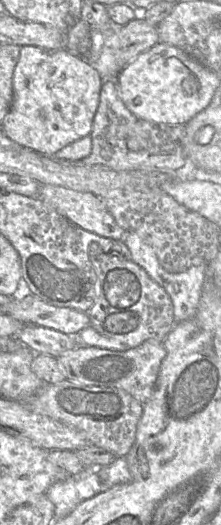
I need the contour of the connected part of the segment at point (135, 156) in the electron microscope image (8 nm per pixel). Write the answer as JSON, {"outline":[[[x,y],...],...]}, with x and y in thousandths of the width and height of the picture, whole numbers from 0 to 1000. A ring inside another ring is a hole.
{"outline":[[[471,152],[452,173],[443,208],[407,253],[416,265],[407,295],[348,307],[258,307],[348,316],[484,318],[525,326],[787,328],[846,309],[824,278],[833,255],[837,238],[701,234],[611,221],[538,185],[525,154]],[[597,259],[629,265],[643,286],[597,288],[579,282],[575,265]]]}

